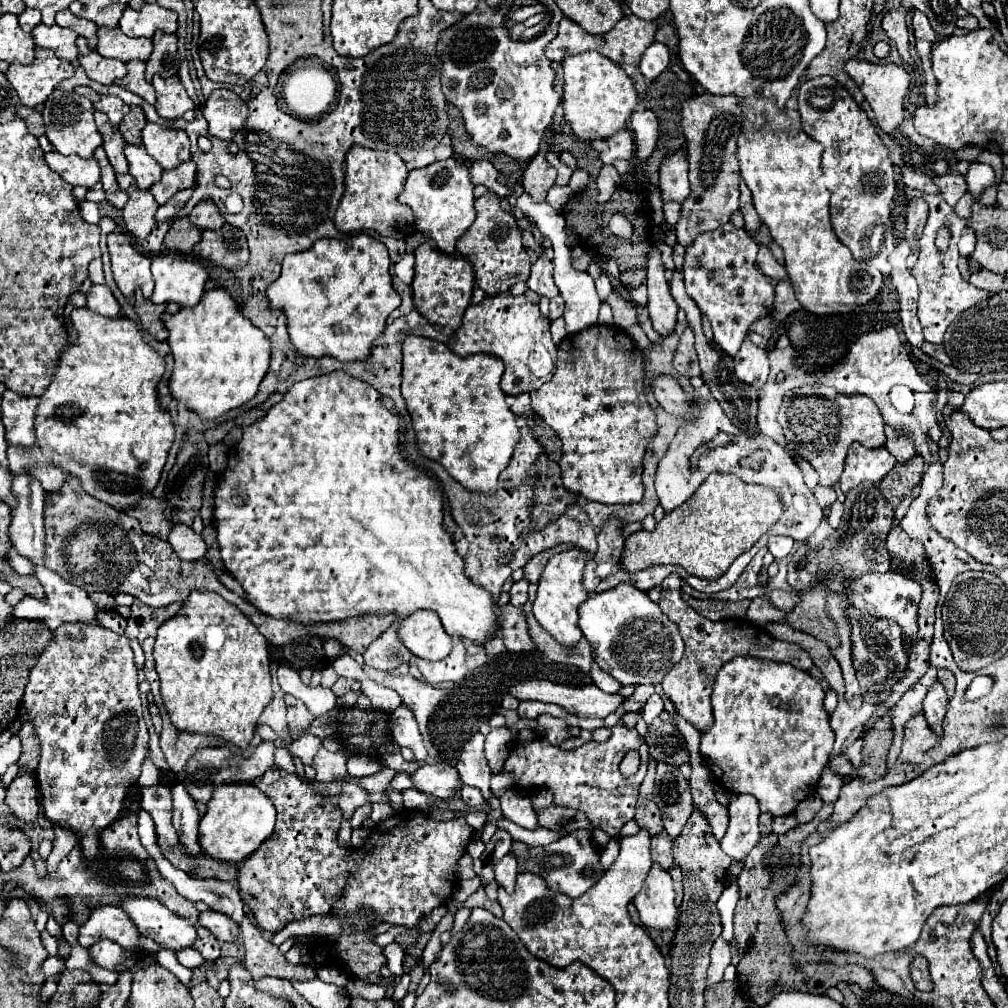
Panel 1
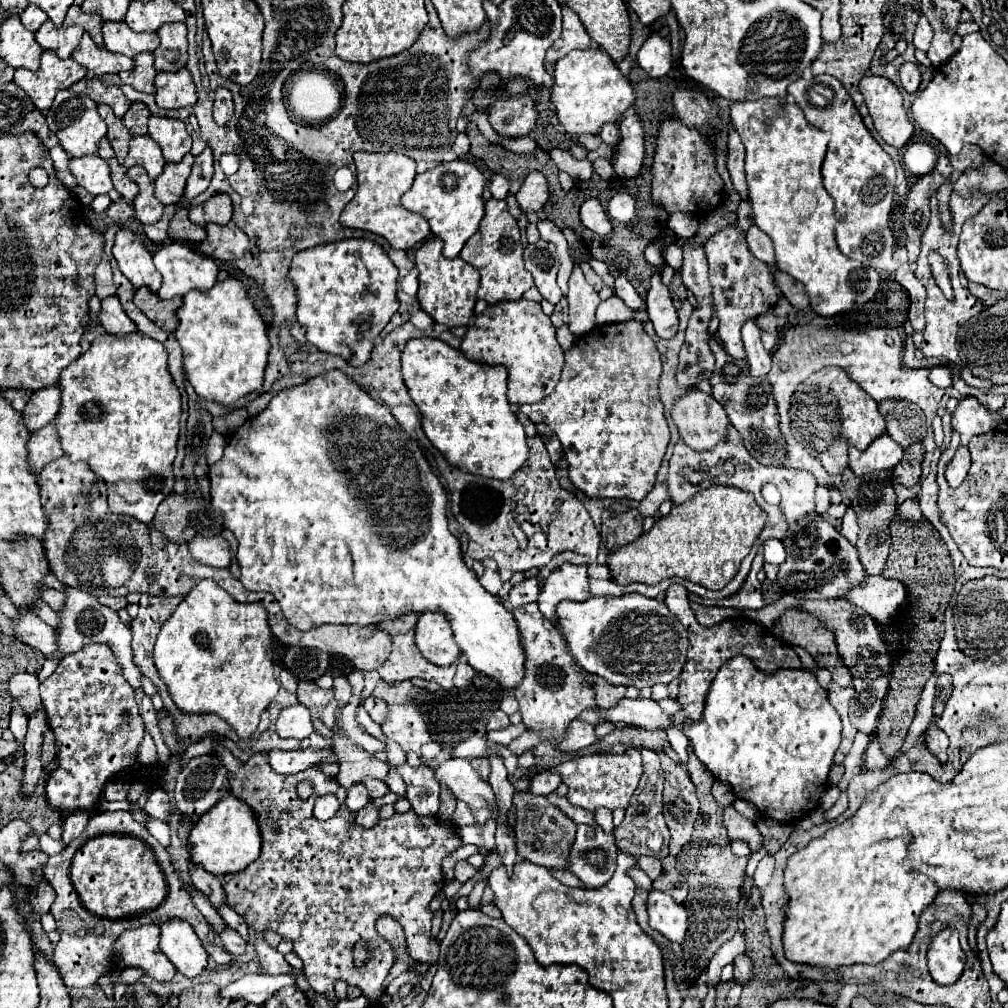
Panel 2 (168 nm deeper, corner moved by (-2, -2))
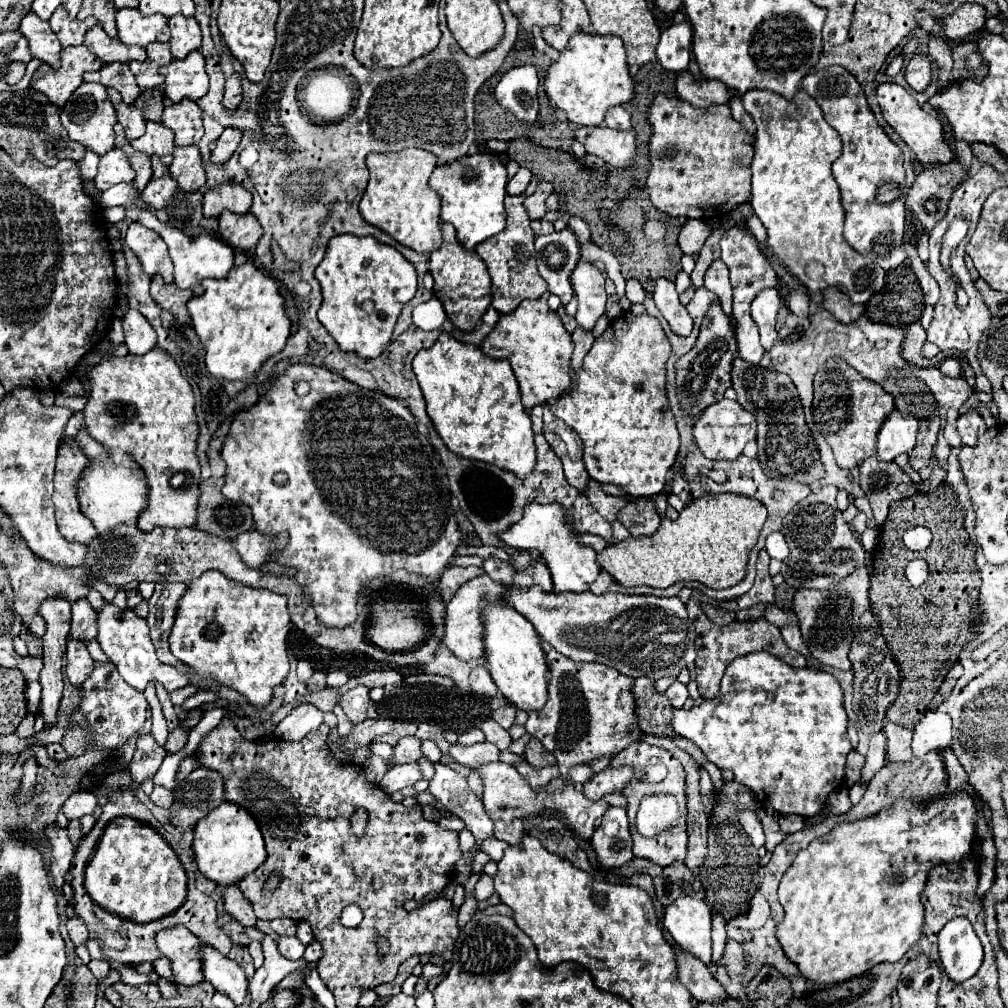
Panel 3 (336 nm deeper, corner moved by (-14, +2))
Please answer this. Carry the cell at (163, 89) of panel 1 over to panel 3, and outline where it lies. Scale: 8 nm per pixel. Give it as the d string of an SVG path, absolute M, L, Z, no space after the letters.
M192 52L182 60L172 60L160 68L160 74L166 78L166 96L172 102L180 102L184 98L198 100L208 92L208 74L200 52Z

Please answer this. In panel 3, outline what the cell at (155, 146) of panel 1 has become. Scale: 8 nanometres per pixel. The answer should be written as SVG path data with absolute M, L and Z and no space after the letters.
M182 100L178 104L166 106L162 124L176 134L176 146L196 146L204 134L202 112L192 100Z

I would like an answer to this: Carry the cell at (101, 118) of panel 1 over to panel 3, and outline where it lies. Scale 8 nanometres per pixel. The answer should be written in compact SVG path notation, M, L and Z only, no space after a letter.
M108 88L108 96L110 96L110 100L112 100L114 108L116 108L118 122L124 126L126 138L128 138L128 140L140 138L140 136L144 134L144 128L146 128L146 122L144 122L142 112L140 112L138 108L134 108L134 106L124 104L124 102L122 102L122 96L120 96L116 90L112 90L112 88Z

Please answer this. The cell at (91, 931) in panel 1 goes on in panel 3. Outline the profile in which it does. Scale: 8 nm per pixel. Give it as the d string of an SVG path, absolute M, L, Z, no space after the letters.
M172 926L154 936L158 950L172 962L174 982L182 986L194 986L204 980L200 972L200 960L196 956L196 948L200 940L188 932L184 926Z

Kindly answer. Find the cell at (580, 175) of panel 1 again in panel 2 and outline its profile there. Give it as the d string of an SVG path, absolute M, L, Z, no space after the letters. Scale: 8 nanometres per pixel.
M604 124L604 128L600 130L600 136L606 144L616 146L618 144L618 126L616 124Z

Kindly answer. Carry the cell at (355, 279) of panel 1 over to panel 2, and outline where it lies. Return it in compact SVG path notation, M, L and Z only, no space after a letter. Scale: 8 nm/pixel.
M350 238L302 250L294 256L288 278L296 284L298 290L296 316L298 322L306 328L306 338L318 350L342 356L352 366L366 364L374 348L374 338L382 332L382 328L390 322L390 318L398 310L398 298L396 298L398 268L392 264L382 246L366 238Z

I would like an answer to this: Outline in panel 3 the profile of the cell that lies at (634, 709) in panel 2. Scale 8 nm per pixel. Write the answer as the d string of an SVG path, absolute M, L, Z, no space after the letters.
M754 652L754 654L746 654L742 658L736 658L734 662L730 662L730 666L726 668L726 674L720 682L720 694L712 700L698 700L696 706L692 710L672 710L672 728L686 736L688 740L692 740L704 754L706 758L716 764L720 770L732 770L734 772L734 780L748 786L756 800L762 804L764 810L774 810L778 814L798 814L802 818L810 818L814 814L818 814L822 808L826 808L826 800L828 800L828 794L832 790L836 790L842 780L844 780L844 766L846 766L846 756L848 752L852 750L850 746L850 740L846 736L846 726L848 726L848 716L846 716L846 710L844 710L844 698L842 698L842 688L838 684L838 680L828 674L828 672L822 672L822 670L812 670L812 668L792 668L792 666L786 666L782 660L774 658L772 654L766 654L766 652Z

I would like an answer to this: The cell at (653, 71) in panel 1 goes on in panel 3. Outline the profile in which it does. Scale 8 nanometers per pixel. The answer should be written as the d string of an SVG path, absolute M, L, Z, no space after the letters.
M688 22L674 24L662 32L656 48L656 58L664 70L684 72L690 62L690 46L692 46L690 24Z

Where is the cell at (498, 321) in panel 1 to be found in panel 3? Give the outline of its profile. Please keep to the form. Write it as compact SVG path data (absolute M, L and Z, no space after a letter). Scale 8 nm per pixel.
M544 298L524 300L514 312L502 314L492 332L480 344L480 350L490 358L504 358L512 364L526 410L558 398L570 388L570 358L574 340L572 334L566 332L558 312L550 310Z

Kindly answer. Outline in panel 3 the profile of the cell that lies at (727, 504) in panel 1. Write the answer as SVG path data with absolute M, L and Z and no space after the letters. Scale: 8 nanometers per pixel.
M706 494L702 498L692 500L676 520L664 518L660 528L652 536L626 538L618 544L610 544L604 552L598 554L598 564L614 576L614 580L622 586L640 586L648 584L654 588L668 588L676 582L698 580L710 588L732 588L746 576L746 564L750 550L756 546L758 536L766 522L766 508L760 500L748 498L742 494Z

